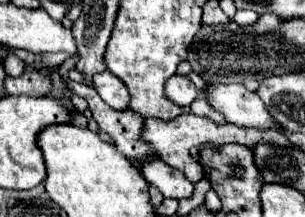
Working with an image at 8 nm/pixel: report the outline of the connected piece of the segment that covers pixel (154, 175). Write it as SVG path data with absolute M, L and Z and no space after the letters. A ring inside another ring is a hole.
M162 160L156 162L144 162L142 166L142 174L144 178L154 184L166 198L190 198L194 192L194 184L180 174L180 170L168 166Z

